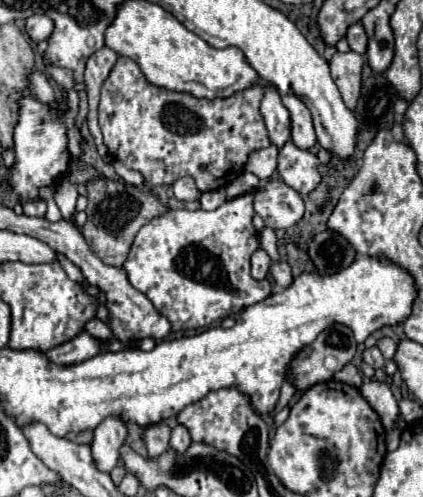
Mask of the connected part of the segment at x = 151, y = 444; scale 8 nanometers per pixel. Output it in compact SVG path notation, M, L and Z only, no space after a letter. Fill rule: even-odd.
M153 424L145 432L145 446L149 458L159 458L161 454L169 452L169 426L167 424Z

